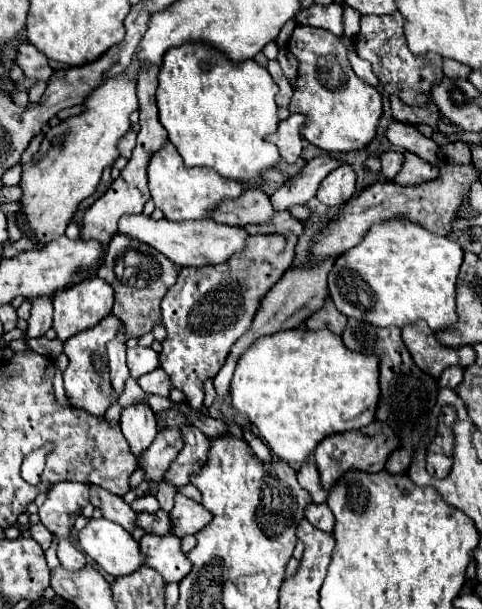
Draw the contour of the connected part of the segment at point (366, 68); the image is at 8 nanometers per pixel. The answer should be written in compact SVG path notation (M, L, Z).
M349 53L349 61L351 61L351 67L353 67L353 71L355 71L355 75L357 75L359 79L363 79L365 83L369 83L371 87L375 87L375 89L381 91L381 83L379 83L379 79L373 75L369 61L361 59L357 53Z

